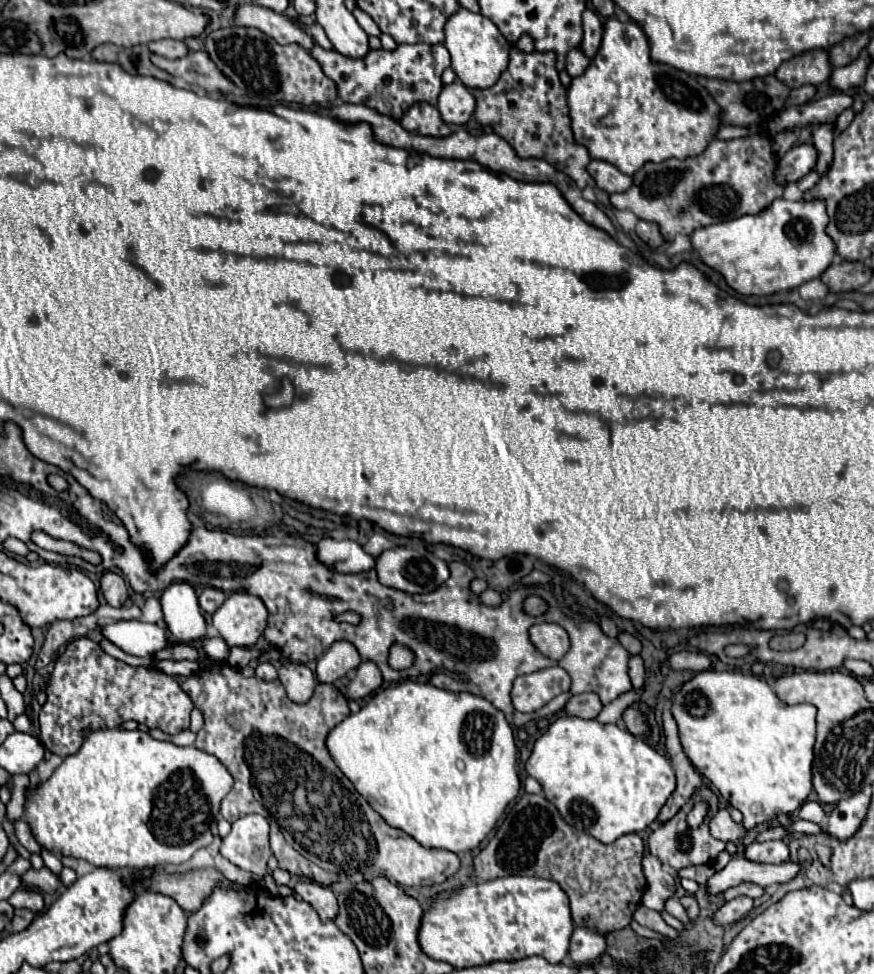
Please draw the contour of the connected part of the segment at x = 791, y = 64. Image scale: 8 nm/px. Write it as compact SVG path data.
M814 49L798 57L792 57L790 61L784 61L776 71L776 77L788 87L802 87L808 81L818 81L810 85L820 85L828 81L830 75L832 75L832 65L826 49Z

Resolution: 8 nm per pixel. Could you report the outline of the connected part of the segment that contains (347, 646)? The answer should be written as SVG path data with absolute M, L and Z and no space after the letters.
M334 643L320 659L316 667L316 677L320 683L332 683L344 677L350 669L360 665L360 655L352 643Z

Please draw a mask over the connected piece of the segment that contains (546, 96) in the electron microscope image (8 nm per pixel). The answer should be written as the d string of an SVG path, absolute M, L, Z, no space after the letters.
M512 47L510 65L500 75L496 85L488 89L472 89L472 95L476 97L474 117L480 125L490 125L500 137L504 137L516 149L518 157L538 157L550 161L550 165L554 165L558 171L572 177L580 189L586 185L594 187L594 179L586 171L590 155L586 147L574 141L566 89L558 79L554 61L554 53L520 53L516 47Z

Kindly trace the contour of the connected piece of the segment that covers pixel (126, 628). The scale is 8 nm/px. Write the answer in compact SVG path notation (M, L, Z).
M116 621L102 627L104 639L136 657L152 657L156 651L172 645L166 629L142 621Z

